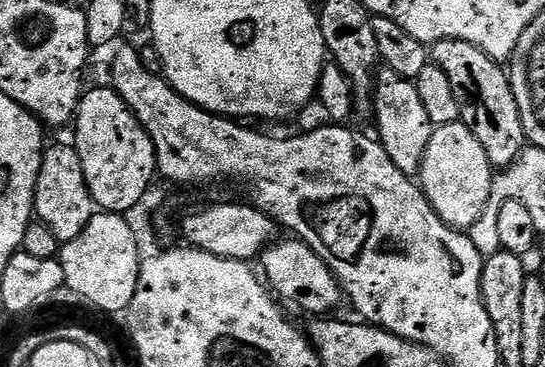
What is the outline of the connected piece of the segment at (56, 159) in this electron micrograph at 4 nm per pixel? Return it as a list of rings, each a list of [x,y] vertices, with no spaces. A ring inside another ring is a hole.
[[[73,145],[45,148],[36,181],[34,209],[37,218],[55,235],[59,244],[80,237],[88,221],[96,214],[96,204],[84,177],[84,165],[80,165],[78,150]]]

